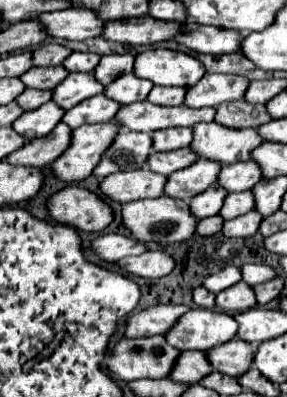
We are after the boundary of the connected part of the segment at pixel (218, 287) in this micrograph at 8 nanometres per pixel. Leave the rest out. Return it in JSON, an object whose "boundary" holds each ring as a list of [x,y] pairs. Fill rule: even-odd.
{"boundary":[[[227,266],[227,268],[223,268],[221,272],[211,274],[209,278],[205,278],[203,286],[205,286],[207,290],[211,290],[211,292],[217,294],[217,292],[221,292],[221,290],[233,286],[233,284],[239,282],[239,280],[241,280],[241,272],[239,272],[239,268],[235,268],[235,266]]]}

